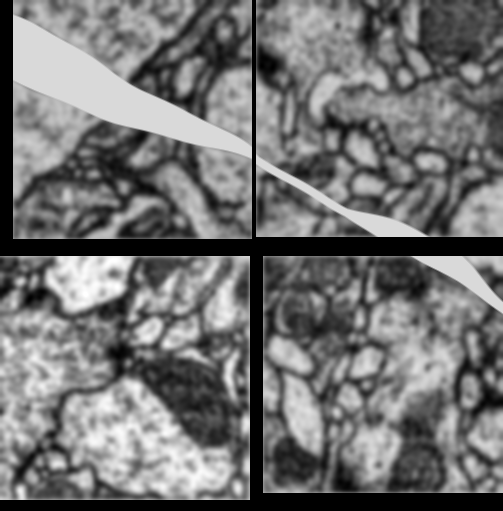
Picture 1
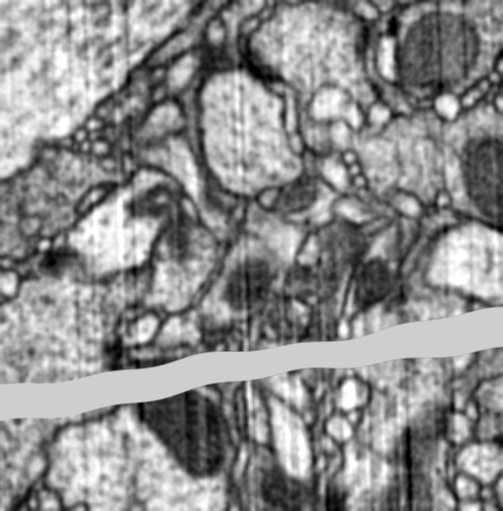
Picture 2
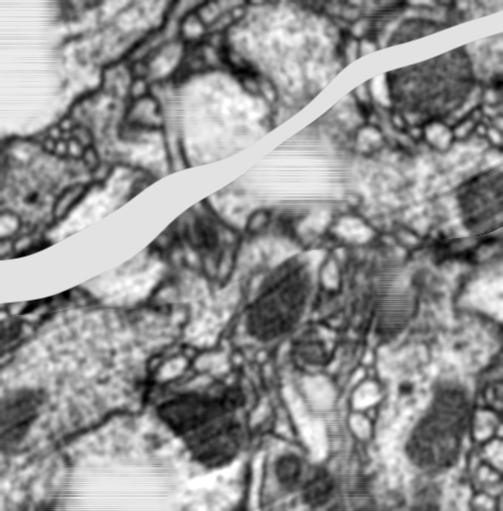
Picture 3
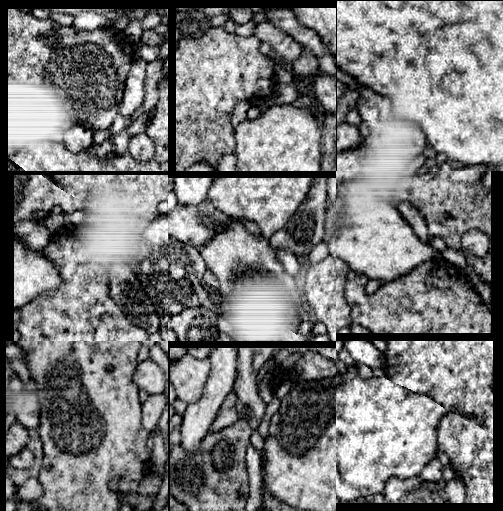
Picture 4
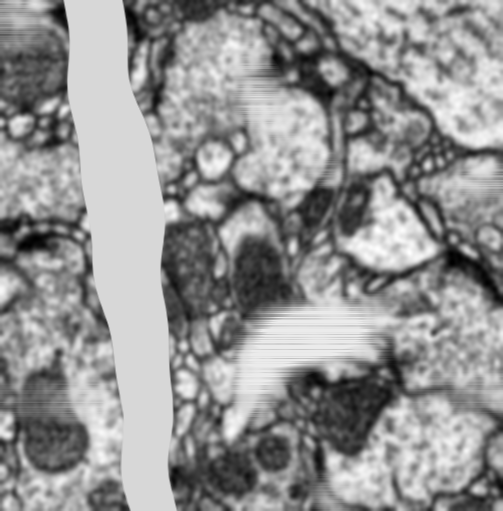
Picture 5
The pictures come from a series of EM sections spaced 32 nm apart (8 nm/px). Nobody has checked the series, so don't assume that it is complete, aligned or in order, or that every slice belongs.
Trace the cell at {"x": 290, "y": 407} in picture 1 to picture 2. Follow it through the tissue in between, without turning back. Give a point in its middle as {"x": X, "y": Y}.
{"x": 292, "y": 441}

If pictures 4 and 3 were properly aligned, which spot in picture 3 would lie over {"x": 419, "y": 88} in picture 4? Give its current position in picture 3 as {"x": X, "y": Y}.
{"x": 75, "y": 60}

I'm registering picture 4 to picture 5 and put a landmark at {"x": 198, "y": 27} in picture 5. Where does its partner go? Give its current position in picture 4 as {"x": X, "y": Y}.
{"x": 194, "y": 47}

